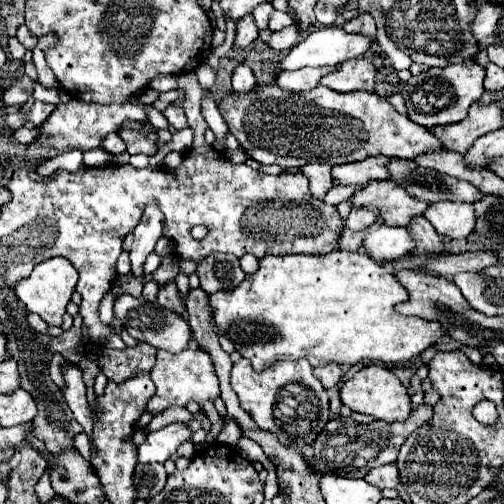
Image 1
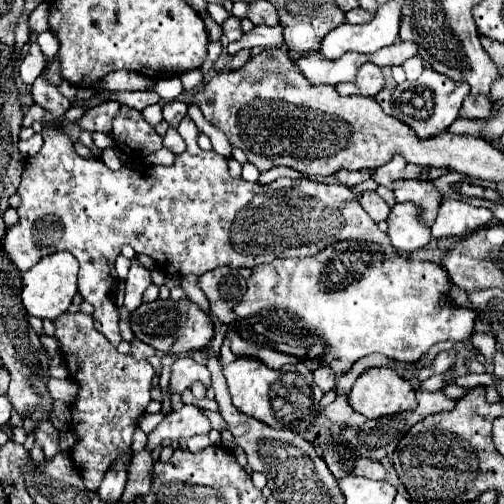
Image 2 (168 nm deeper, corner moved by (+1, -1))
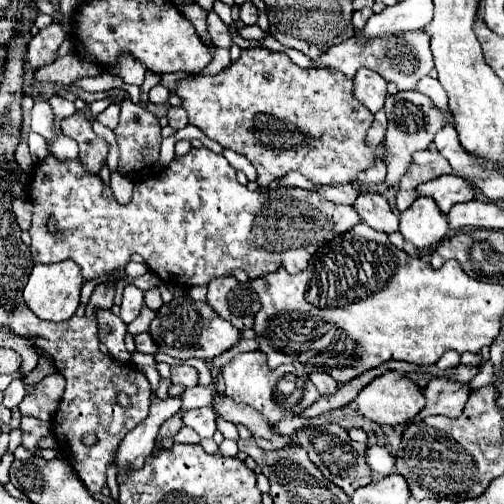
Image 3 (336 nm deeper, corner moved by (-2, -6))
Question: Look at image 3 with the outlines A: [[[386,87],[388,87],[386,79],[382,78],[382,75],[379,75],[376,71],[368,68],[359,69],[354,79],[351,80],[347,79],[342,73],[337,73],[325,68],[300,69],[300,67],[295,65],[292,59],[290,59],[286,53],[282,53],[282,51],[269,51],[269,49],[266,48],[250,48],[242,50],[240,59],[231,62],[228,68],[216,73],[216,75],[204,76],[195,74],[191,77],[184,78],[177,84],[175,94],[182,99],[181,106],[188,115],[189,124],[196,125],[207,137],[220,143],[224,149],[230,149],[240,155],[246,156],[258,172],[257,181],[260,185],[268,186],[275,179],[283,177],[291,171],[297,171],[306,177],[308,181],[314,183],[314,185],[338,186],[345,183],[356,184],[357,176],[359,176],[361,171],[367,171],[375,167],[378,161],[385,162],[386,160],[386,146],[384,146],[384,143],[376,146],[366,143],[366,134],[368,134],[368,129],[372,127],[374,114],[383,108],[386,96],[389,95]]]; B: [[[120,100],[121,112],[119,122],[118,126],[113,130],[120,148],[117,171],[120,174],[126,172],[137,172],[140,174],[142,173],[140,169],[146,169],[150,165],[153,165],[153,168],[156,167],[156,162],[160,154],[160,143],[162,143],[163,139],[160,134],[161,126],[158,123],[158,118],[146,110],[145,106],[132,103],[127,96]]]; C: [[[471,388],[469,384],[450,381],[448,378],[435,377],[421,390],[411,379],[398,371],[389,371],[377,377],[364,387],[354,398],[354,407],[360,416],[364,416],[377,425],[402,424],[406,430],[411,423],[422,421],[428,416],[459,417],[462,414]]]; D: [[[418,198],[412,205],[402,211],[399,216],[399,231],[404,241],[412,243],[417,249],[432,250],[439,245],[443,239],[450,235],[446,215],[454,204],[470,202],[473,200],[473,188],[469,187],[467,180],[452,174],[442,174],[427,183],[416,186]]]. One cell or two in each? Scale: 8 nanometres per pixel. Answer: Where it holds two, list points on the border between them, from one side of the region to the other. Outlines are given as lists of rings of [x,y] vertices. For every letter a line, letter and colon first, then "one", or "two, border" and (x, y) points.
A: two, border (353, 80), (352, 95), (373, 114)
B: one
C: two, border (423, 390), (423, 407), (410, 421), (402, 424)
D: two, border (419, 196), (429, 196), (445, 215)

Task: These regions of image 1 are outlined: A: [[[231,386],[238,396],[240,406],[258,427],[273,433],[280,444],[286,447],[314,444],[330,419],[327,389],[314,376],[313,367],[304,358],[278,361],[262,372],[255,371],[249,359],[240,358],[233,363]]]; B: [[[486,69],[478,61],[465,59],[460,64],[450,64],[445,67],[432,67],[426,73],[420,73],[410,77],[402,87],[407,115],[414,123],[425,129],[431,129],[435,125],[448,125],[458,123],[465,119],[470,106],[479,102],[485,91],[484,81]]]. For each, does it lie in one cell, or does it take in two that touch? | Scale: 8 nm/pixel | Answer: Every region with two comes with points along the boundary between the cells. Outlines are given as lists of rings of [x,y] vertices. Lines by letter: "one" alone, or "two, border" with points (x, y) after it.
A: one
B: one

